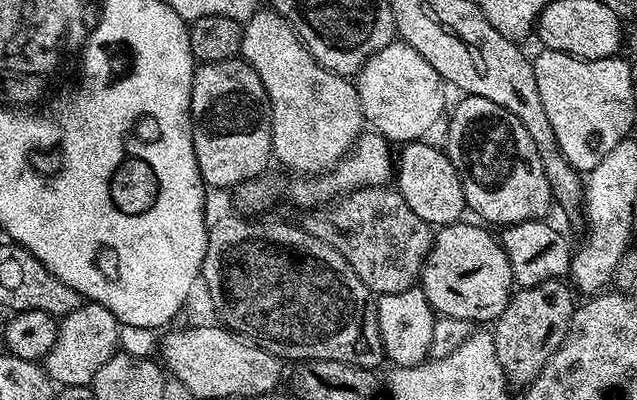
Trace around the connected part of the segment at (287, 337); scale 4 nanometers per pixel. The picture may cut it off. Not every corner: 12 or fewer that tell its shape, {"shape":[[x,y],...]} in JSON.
{"shape":[[228,215],[200,278],[281,361],[369,369],[377,296],[303,226]]}

